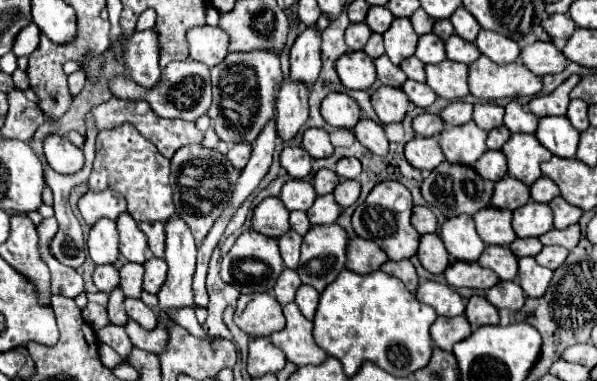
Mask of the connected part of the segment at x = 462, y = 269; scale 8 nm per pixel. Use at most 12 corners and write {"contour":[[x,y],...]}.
{"contour":[[456,261],[444,271],[450,287],[490,289],[498,277],[478,263]]}

